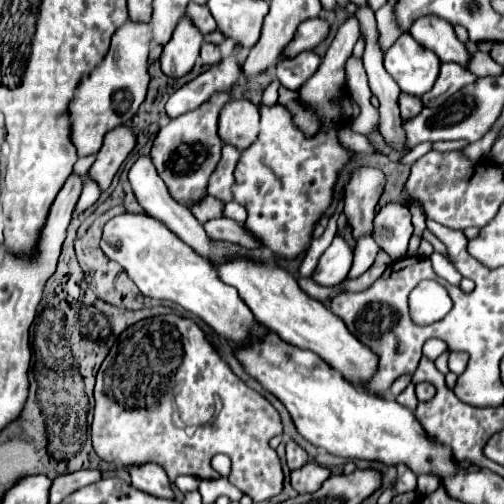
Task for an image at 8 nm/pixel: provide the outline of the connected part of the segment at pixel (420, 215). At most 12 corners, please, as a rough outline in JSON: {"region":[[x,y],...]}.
{"region":[[419,204],[411,206],[415,234],[423,238],[425,212]]}

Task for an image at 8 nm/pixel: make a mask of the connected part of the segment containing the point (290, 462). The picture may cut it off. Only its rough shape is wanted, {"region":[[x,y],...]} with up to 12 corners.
{"region":[[287,440],[287,466],[301,468],[309,460],[297,442]]}

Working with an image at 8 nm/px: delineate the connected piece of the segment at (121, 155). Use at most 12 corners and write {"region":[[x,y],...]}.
{"region":[[127,126],[105,136],[87,174],[101,192],[135,146]]}

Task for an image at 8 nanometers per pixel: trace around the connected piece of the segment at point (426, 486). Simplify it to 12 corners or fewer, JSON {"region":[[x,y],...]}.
{"region":[[421,476],[417,494],[429,496],[439,488],[439,480],[433,476]]}

